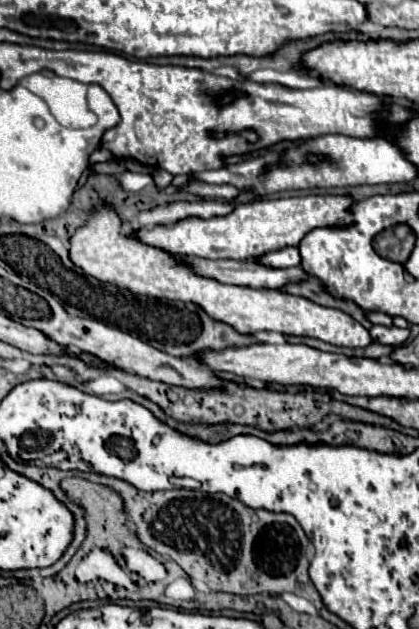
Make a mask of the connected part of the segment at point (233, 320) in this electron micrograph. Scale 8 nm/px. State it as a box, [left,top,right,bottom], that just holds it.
[68,201,372,347]

